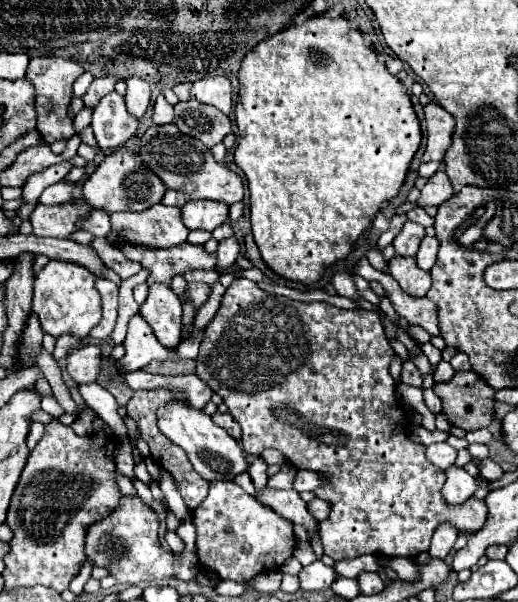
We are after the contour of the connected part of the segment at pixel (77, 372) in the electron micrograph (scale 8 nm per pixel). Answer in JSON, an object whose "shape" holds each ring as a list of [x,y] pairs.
{"shape":[[[84,345],[66,357],[66,371],[76,381],[76,385],[94,383],[100,373],[100,359],[102,355],[98,345]]]}

